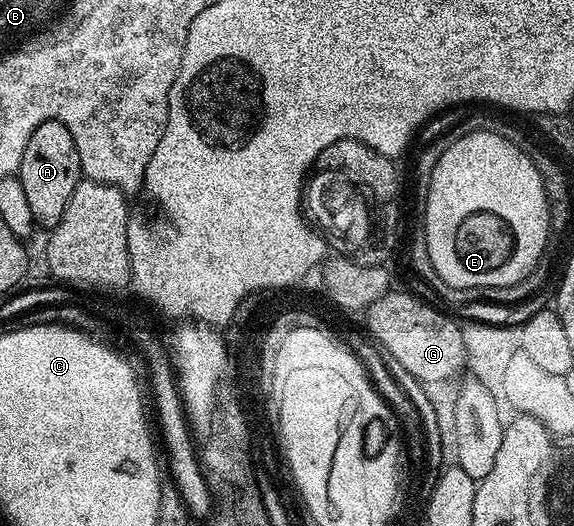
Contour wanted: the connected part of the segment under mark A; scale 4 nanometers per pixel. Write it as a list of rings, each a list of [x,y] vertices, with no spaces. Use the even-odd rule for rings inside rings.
[[[56,120],[41,122],[41,126],[33,130],[25,146],[17,175],[21,186],[25,186],[25,194],[29,207],[33,210],[36,225],[54,226],[61,223],[65,206],[69,206],[69,198],[73,198],[73,190],[83,176],[81,158],[77,154],[73,134],[69,134],[69,130],[65,130],[65,126],[61,126],[61,122]]]

